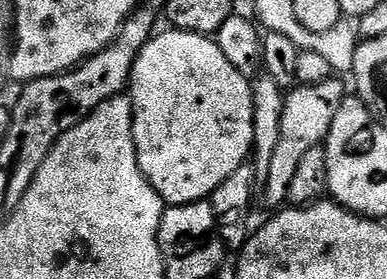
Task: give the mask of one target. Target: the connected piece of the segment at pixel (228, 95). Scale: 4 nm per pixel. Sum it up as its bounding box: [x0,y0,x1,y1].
[127,31,255,205]

